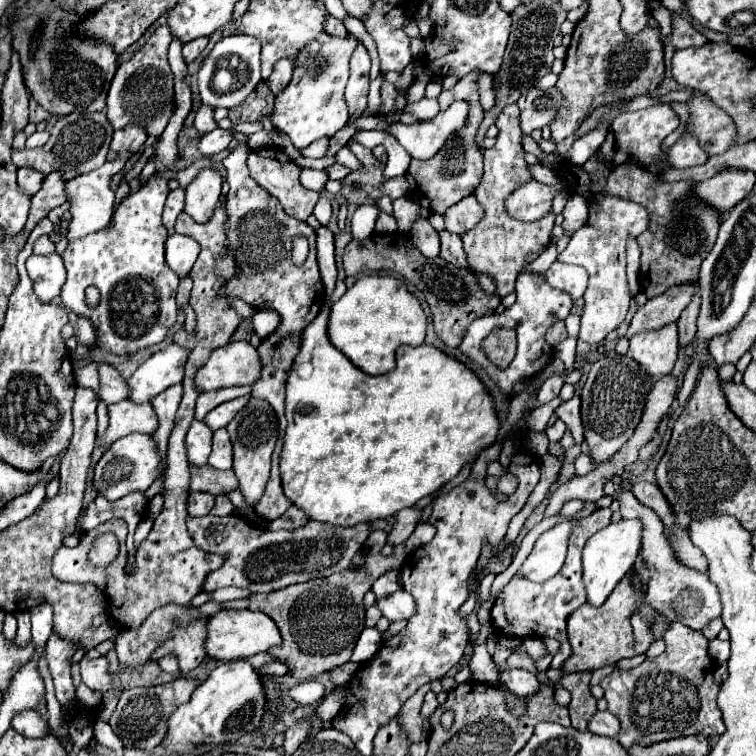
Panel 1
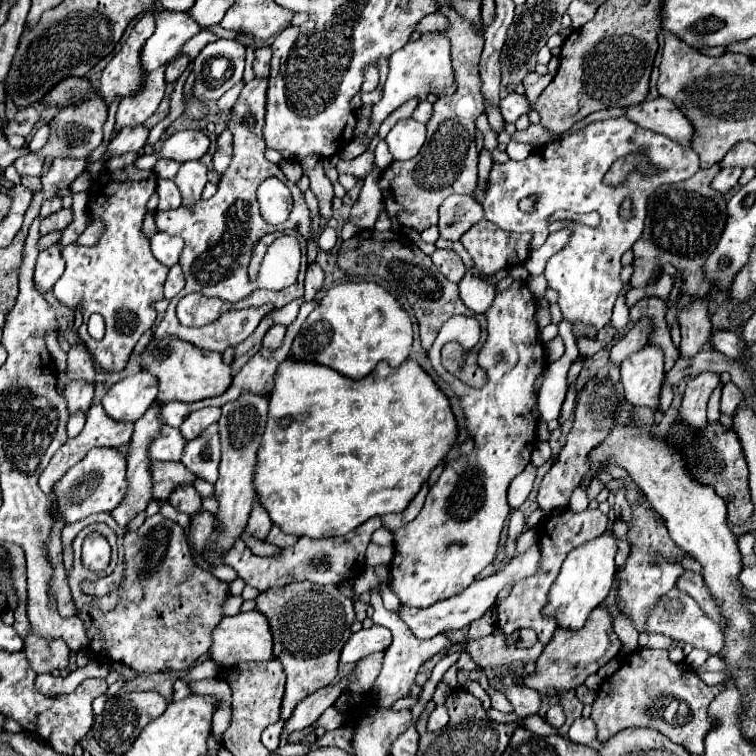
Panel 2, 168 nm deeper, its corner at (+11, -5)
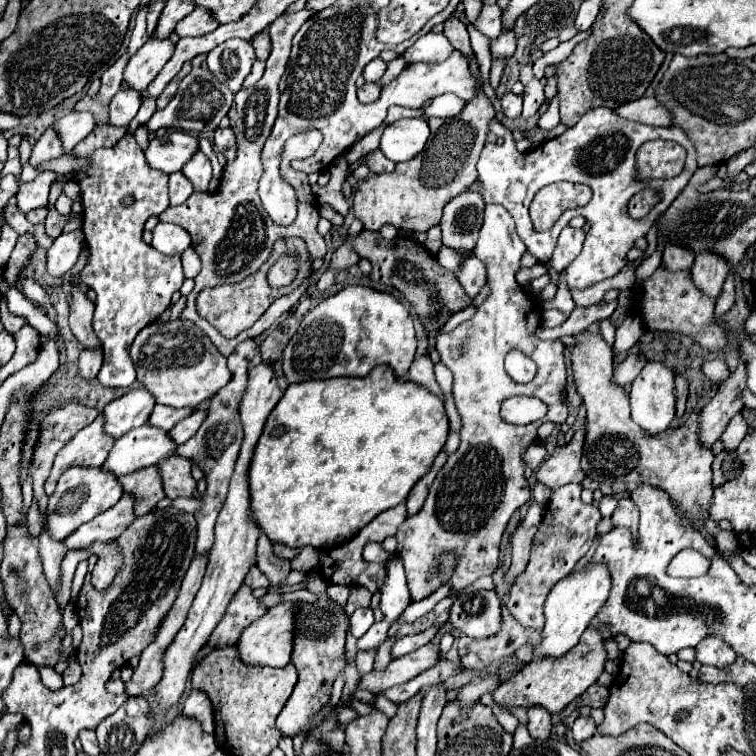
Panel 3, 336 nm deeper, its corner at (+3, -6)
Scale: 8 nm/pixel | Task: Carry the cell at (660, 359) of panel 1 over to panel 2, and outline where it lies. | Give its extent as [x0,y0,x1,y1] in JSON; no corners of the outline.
[621,343,663,407]

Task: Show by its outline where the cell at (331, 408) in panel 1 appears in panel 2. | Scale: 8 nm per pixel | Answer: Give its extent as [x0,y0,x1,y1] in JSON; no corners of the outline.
[255,359,459,539]

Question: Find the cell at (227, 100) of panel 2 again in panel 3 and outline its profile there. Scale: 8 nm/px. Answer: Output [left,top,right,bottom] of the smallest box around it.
[243,60,265,88]

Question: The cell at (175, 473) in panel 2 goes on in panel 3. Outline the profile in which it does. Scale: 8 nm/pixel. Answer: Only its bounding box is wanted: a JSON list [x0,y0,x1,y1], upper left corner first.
[119,466,163,516]

